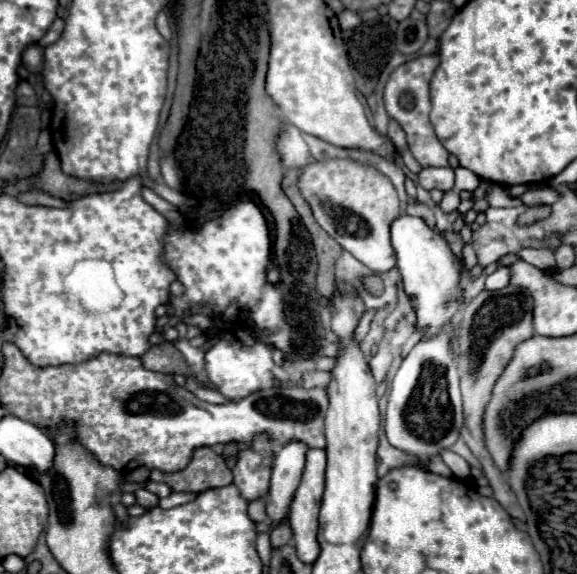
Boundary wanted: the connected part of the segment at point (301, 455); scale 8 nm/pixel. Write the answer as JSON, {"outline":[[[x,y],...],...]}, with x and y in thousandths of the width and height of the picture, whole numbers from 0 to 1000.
{"outline":[[[503,767],[475,794],[471,847],[468,864],[461,868],[461,892],[478,909],[489,909],[506,875],[506,864],[520,843],[530,812],[530,784],[534,777],[527,770]]]}

